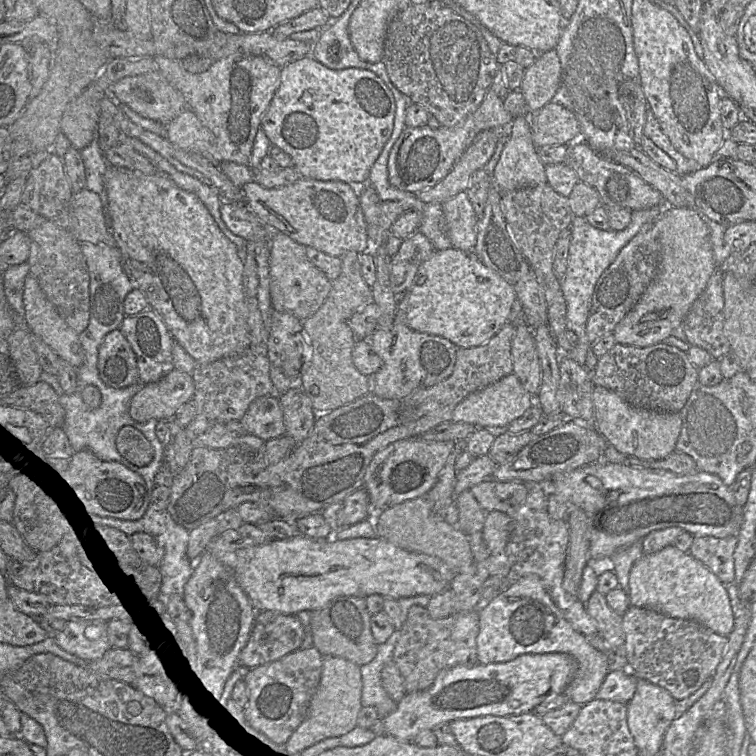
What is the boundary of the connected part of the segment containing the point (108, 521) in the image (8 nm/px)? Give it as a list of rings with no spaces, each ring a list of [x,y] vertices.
[[[150,502],[145,514],[135,521],[85,513],[85,524],[115,527],[130,536],[137,532],[144,532],[151,535],[162,550],[162,558],[158,564],[158,570],[160,572],[160,596],[163,598],[170,595],[183,597],[185,584],[189,580],[197,560],[191,561],[186,554],[189,531],[177,524],[167,509],[160,510]]]

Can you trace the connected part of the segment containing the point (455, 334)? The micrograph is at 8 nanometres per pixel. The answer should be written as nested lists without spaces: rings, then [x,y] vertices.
[[[435,250],[418,268],[411,287],[398,296],[397,310],[414,331],[440,336],[458,348],[480,346],[506,323],[516,298],[513,285],[485,266],[473,251]]]

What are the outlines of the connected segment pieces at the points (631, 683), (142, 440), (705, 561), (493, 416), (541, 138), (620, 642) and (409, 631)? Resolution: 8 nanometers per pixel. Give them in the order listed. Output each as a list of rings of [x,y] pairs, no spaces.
[[[612,668],[606,675],[595,698],[627,703],[635,693],[637,680],[627,668]]]
[[[123,426],[116,437],[118,452],[135,466],[148,465],[154,456],[149,440],[132,426]]]
[[[737,535],[726,538],[694,537],[689,553],[727,586],[735,582],[733,554],[737,542]]]
[[[510,373],[489,386],[465,397],[454,409],[451,420],[466,422],[478,428],[506,428],[536,403],[536,397],[525,390],[514,373]]]
[[[549,102],[526,119],[536,148],[547,145],[570,145],[581,137],[581,127],[575,115],[564,106]]]
[[[598,590],[588,599],[586,611],[597,622],[598,634],[608,645],[615,661],[626,667],[622,616],[608,606],[605,595]]]
[[[413,605],[400,628],[400,639],[393,655],[393,660],[404,678],[406,692],[426,690],[444,669],[479,663],[476,644],[478,633],[479,611],[477,609],[434,619],[426,607]]]

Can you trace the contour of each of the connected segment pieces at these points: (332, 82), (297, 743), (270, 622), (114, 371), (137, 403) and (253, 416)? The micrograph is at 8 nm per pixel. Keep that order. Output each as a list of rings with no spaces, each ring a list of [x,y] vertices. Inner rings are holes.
[[[311,55],[281,69],[280,84],[262,117],[261,128],[271,142],[289,154],[303,178],[342,181],[355,187],[369,182],[372,166],[389,140],[395,119],[393,93],[374,72],[361,68],[330,69]]]
[[[323,656],[320,683],[310,700],[304,720],[287,739],[288,749],[291,752],[303,752],[310,745],[353,730],[357,726],[358,715],[363,707],[362,690],[360,665],[341,657]]]
[[[272,610],[257,611],[238,665],[253,669],[278,660],[300,649],[304,634],[305,627],[296,615]]]
[[[120,329],[104,337],[97,366],[102,381],[112,388],[125,388],[140,382],[136,355]]]
[[[174,368],[159,381],[145,384],[132,397],[129,414],[139,423],[150,419],[168,421],[193,399],[194,390],[192,375]]]
[[[275,394],[254,399],[239,422],[248,434],[255,435],[264,441],[285,434],[283,410],[279,397]]]

